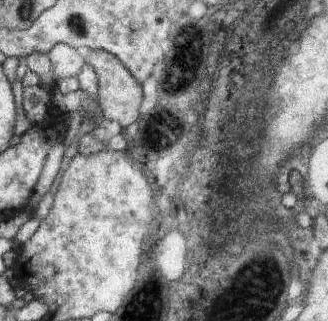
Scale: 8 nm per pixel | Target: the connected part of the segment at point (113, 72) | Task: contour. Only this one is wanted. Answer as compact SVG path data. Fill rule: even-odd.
M101 49L89 52L89 62L98 78L98 106L101 116L110 121L117 120L123 130L139 120L139 107L143 102L142 86L137 82L127 67L113 54Z

